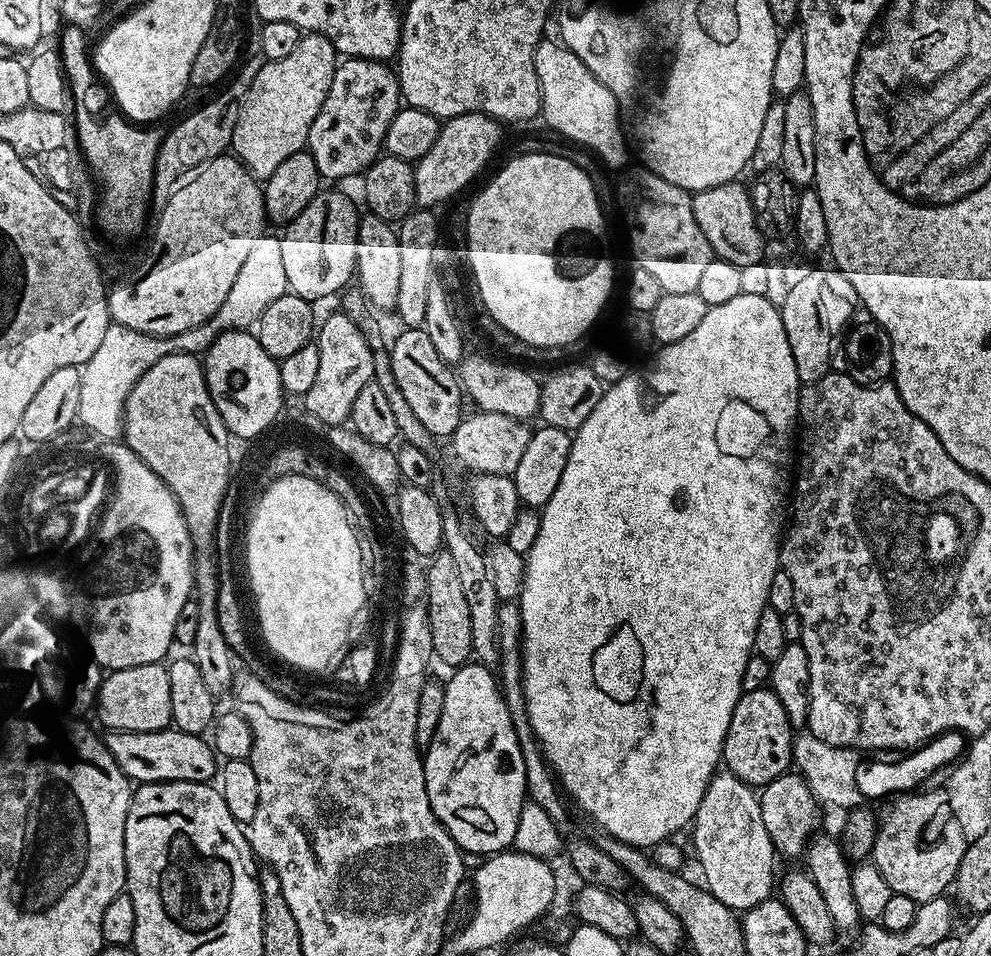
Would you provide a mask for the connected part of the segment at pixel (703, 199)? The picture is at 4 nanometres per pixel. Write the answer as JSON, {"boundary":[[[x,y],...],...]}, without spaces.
{"boundary":[[[740,182],[719,184],[701,192],[693,192],[691,197],[694,218],[702,234],[706,234],[706,242],[710,242],[713,253],[719,259],[739,268],[754,266],[755,263],[765,259],[766,241],[764,235],[758,230],[758,222],[754,218],[752,193],[745,185],[743,188]]]}

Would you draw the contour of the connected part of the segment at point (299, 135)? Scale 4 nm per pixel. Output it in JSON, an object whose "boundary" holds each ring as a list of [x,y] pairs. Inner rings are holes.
{"boundary":[[[309,32],[301,35],[298,47],[288,57],[261,63],[261,68],[253,74],[234,112],[236,125],[232,131],[230,148],[236,159],[241,160],[257,180],[267,180],[270,174],[274,174],[274,170],[278,170],[281,162],[290,158],[290,154],[305,151],[310,126],[314,126],[314,118],[318,118],[318,110],[322,110],[322,102],[326,102],[326,94],[330,94],[330,82],[334,82],[337,63],[336,47],[325,36]]]}

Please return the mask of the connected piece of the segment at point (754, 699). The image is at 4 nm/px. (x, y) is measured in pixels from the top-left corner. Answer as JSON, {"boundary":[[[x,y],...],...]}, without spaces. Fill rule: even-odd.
{"boundary":[[[771,687],[741,692],[730,718],[722,760],[727,771],[733,772],[743,784],[763,786],[789,771],[793,763],[793,739],[794,725],[786,718],[784,708]]]}

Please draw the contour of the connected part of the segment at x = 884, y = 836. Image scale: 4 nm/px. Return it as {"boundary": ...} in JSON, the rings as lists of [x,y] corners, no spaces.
{"boundary":[[[924,791],[892,800],[888,817],[879,821],[870,853],[871,863],[886,878],[893,893],[917,902],[945,895],[955,885],[962,854],[969,846],[945,793]]]}

